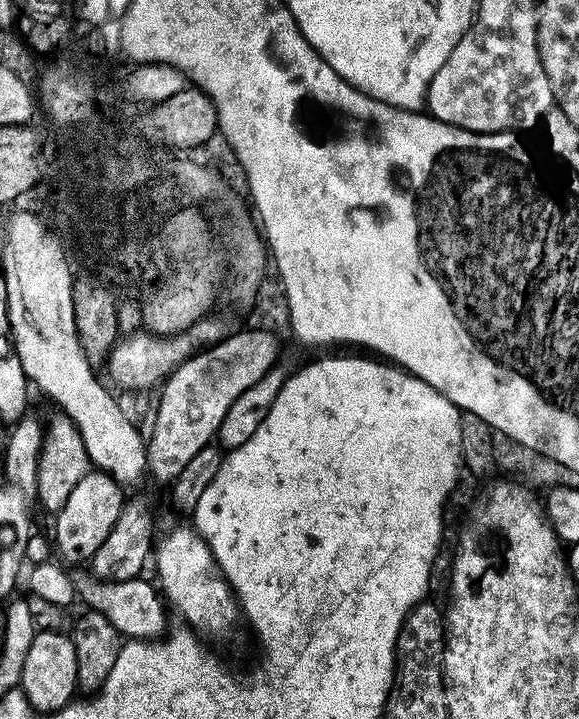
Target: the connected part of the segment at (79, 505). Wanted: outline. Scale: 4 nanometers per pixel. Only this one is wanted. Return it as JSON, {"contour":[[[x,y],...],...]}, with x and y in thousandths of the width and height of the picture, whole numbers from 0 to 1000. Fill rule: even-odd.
{"contour":[[[154,654],[142,665],[142,670],[128,676],[121,693],[114,693],[114,704],[93,718],[97,757],[114,777],[157,780],[169,759],[183,754],[183,743],[190,743],[197,726],[204,726],[207,709],[218,700],[218,691],[207,682],[209,675],[185,656],[174,654]]]}

